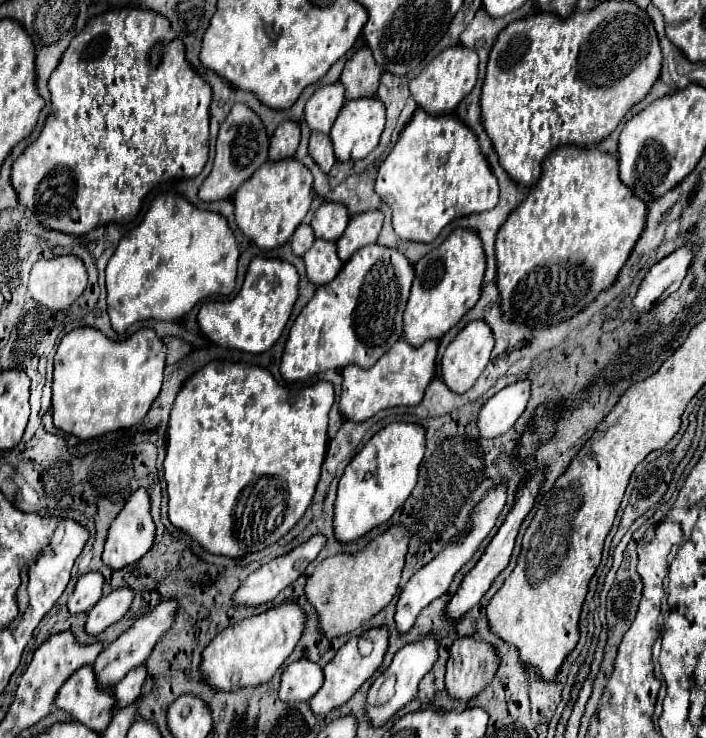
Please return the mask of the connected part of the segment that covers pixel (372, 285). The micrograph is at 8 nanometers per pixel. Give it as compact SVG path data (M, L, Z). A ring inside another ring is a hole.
M376 243L360 249L344 263L334 281L316 289L294 321L282 355L282 377L286 381L304 381L320 371L346 365L372 367L402 337L402 313L412 279L414 269L400 251Z

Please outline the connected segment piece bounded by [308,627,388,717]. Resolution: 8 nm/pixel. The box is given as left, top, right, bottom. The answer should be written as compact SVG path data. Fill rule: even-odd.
M386 627L368 629L368 631L364 631L360 637L352 637L342 649L338 649L338 653L334 655L334 659L332 659L330 663L326 663L326 667L324 667L324 685L322 685L320 691L308 701L308 705L310 705L312 713L316 713L316 717L326 717L332 709L344 705L344 703L356 693L356 689L374 675L374 671L376 671L378 665L382 663L382 657L384 657L384 653L386 653L386 649L388 649L388 641L386 641L386 639L388 639L388 629L386 629ZM360 637L372 641L372 645L374 645L372 653L366 655L366 657L362 657L362 655L358 653L358 639L360 639Z

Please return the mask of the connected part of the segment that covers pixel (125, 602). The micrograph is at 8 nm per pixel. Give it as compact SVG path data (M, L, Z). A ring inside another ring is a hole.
M122 587L112 591L110 595L102 597L96 607L90 609L88 619L86 619L86 633L88 635L98 635L102 633L106 627L110 627L112 623L116 623L118 619L122 619L126 615L126 611L130 609L134 599L134 593L130 587Z

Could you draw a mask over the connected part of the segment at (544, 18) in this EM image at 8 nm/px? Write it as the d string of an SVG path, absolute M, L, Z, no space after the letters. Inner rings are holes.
M602 1L598 7L590 9L590 11L574 11L570 17L558 17L552 13L538 13L526 19L518 19L512 21L496 39L492 51L490 51L490 59L488 59L488 73L486 73L486 81L482 85L482 125L498 153L500 165L504 167L504 171L512 177L512 181L532 187L540 173L542 173L542 161L558 147L562 145L578 145L578 147L586 147L592 143L600 143L604 137L608 137L616 125L620 123L620 119L630 111L632 105L636 105L638 101L642 101L652 85L656 83L658 75L660 75L660 67L662 67L662 53L660 53L660 43L654 31L654 25L650 21L650 17L634 3L630 1Z

